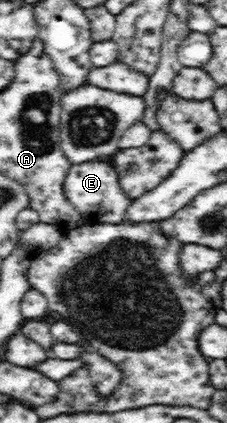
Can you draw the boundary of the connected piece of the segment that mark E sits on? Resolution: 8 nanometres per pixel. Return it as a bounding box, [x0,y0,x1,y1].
[63,159,132,224]

